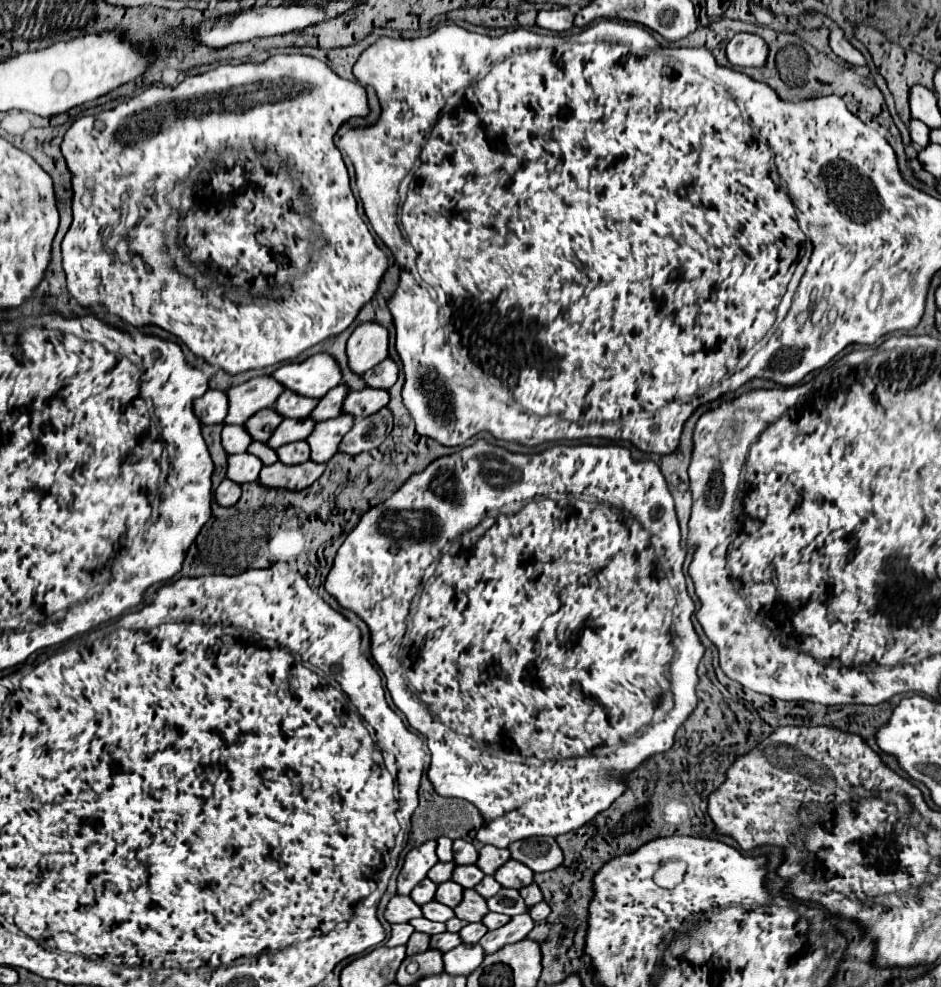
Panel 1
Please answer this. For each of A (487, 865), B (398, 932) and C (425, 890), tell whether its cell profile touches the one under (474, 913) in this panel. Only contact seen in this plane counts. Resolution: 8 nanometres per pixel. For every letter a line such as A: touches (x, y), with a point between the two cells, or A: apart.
A: apart
B: apart
C: apart

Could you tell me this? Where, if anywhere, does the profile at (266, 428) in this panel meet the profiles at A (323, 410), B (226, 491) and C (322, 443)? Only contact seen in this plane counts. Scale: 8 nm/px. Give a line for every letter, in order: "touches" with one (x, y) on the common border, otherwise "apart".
A: apart
B: apart
C: apart

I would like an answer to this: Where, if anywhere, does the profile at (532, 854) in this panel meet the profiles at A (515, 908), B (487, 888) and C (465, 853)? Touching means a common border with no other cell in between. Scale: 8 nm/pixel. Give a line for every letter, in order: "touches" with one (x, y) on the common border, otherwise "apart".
A: apart
B: apart
C: apart

